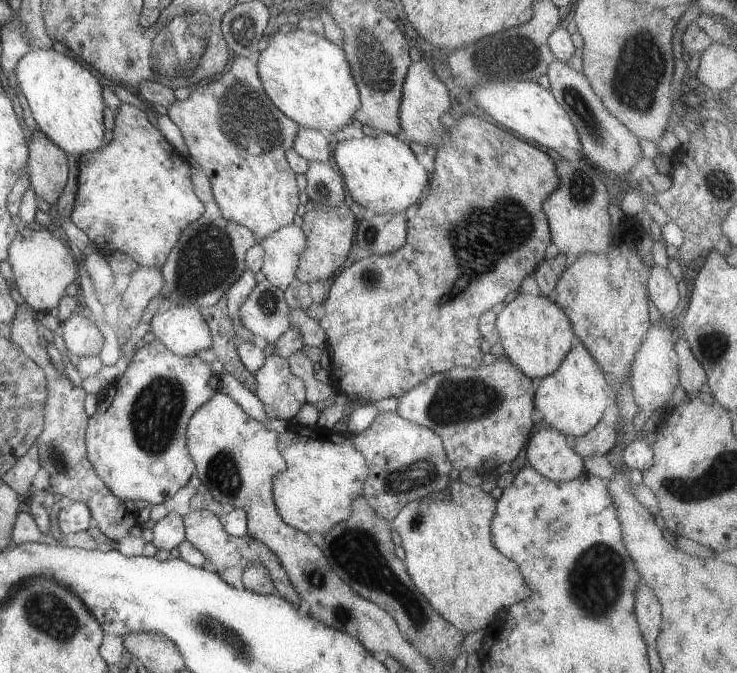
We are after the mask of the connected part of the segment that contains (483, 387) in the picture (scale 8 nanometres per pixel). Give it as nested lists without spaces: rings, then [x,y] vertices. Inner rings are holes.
[[[498,358],[491,365],[482,364],[477,369],[456,366],[448,372],[440,372],[406,391],[400,398],[397,413],[410,422],[425,426],[442,440],[451,465],[460,472],[470,468],[484,476],[498,468],[503,462],[509,464],[518,456],[522,446],[528,442],[534,421],[530,419],[537,389],[537,381],[526,376],[508,358]]]

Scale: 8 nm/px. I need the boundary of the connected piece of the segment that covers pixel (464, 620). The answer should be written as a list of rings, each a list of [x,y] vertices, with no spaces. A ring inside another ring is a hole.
[[[460,480],[454,482],[444,494],[410,501],[390,522],[390,527],[401,536],[400,553],[407,571],[418,590],[428,599],[434,610],[453,624],[463,634],[475,630],[488,630],[497,621],[497,613],[509,609],[514,603],[530,598],[531,590],[518,566],[504,558],[492,544],[490,520],[494,516],[497,501],[482,490]]]

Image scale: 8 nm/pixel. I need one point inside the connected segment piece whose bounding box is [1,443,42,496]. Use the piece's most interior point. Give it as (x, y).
(20, 477)

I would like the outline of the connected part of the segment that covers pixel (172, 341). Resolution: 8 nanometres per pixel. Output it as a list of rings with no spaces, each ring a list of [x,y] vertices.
[[[172,305],[156,313],[148,327],[168,350],[183,357],[212,346],[211,330],[196,306]]]

